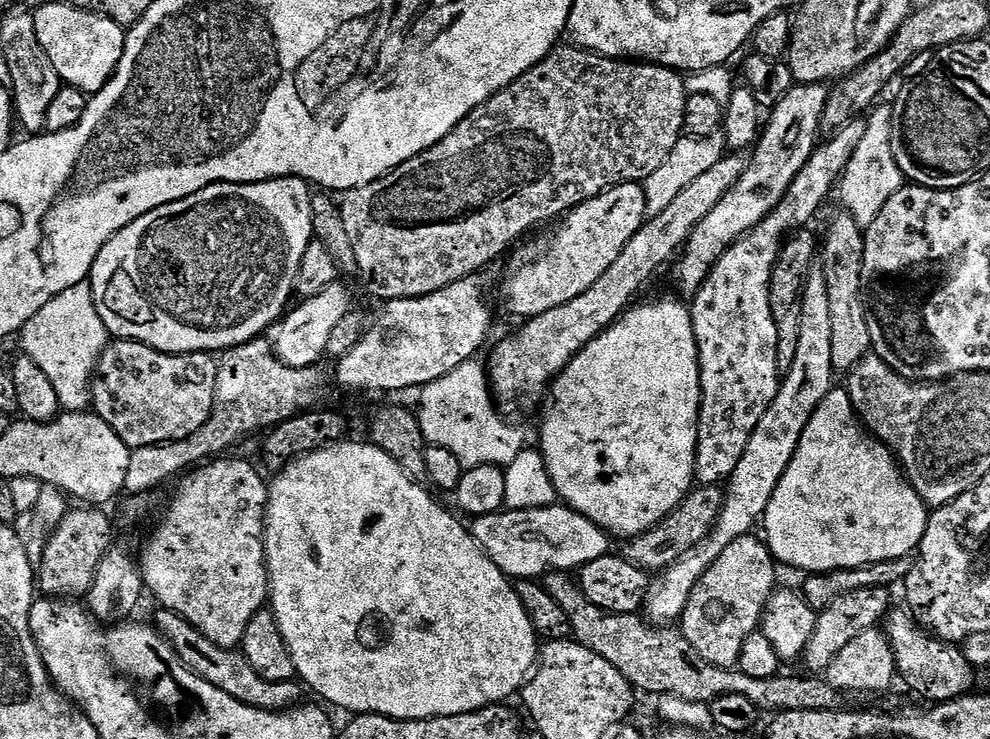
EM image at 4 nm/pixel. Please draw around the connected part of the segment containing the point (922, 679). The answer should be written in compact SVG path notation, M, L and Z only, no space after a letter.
M893 607L882 621L882 631L892 647L899 679L904 679L904 684L910 691L917 692L922 699L928 700L924 702L956 700L971 693L974 667L967 660L963 647L936 639L916 623L911 612L900 608Z

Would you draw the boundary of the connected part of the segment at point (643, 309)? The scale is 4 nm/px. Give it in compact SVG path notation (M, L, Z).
M679 299L676 300L652 300L649 304L637 303L635 306L629 307L623 316L619 316L616 323L609 326L609 328L601 332L600 335L595 336L588 345L581 348L580 352L561 369L556 375L555 380L551 381L550 387L546 392L546 399L543 401L543 404L545 403L544 417L540 420L540 444L538 443L538 451L546 462L546 470L550 474L550 482L554 482L554 490L556 491L557 497L559 497L567 507L573 508L574 511L578 514L582 514L586 518L590 518L590 522L594 522L598 527L603 528L605 532L611 534L613 537L624 536L623 538L631 538L654 527L655 524L666 519L675 508L680 507L680 503L688 497L688 493L691 492L694 487L694 475L696 473L694 470L694 458L696 457L696 427L698 426L698 418L700 417L700 359L698 358L698 350L696 349L696 339L694 338L694 328L692 326L692 313L689 305L681 302Z

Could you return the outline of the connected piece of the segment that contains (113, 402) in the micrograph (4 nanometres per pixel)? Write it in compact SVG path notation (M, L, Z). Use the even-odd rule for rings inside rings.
M113 339L92 373L91 411L118 434L128 449L181 440L194 434L210 418L216 397L216 366L217 361L207 352L159 352L137 340Z

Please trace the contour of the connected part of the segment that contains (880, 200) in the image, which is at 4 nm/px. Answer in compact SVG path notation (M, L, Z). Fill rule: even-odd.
M888 106L880 107L871 109L864 125L862 142L858 142L858 150L854 150L854 154L848 159L844 175L838 181L838 196L840 192L840 200L844 203L841 204L843 211L848 212L854 222L858 222L858 226L865 230L874 222L874 218L878 218L892 195L906 184L892 153L892 109Z

